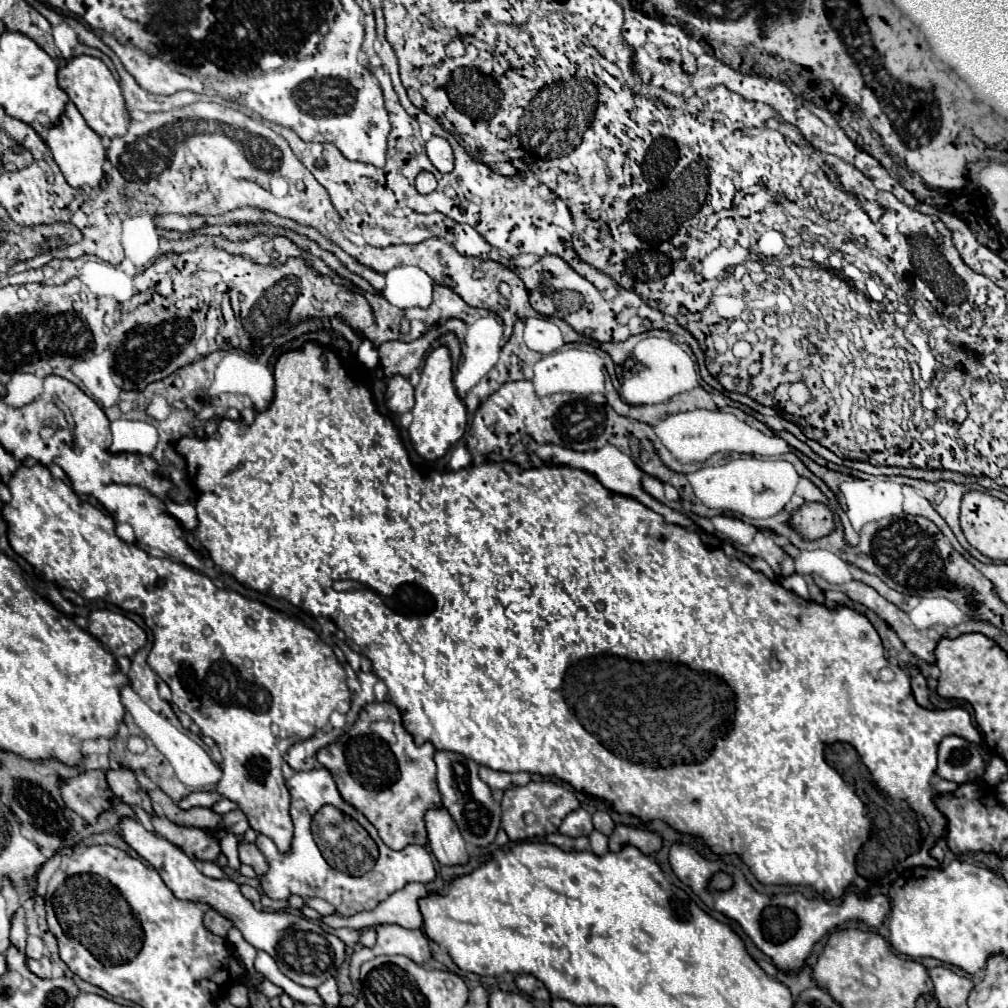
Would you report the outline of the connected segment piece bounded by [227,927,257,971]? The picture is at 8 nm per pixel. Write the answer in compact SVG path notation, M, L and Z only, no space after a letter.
M233 927L233 929L229 931L227 941L229 941L229 943L231 943L231 947L235 949L235 953L243 959L245 967L247 967L249 971L253 971L253 961L255 961L257 949L255 949L253 945L249 945L249 943L243 939L243 935L241 935L241 931L239 931L237 927Z

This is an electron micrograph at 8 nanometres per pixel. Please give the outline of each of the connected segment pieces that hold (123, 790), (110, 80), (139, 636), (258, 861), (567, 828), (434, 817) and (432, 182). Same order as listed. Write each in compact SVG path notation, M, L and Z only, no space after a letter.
M119 767L119 769L107 769L107 783L111 787L111 791L123 799L123 803L127 805L137 805L141 809L145 809L147 813L153 813L151 809L151 799L147 795L145 789L141 789L141 785L135 779L135 773L127 767Z
M77 55L67 61L65 67L57 71L59 85L61 89L69 95L69 99L75 103L87 125L97 133L105 137L117 137L127 133L127 123L129 123L129 113L125 109L125 101L121 95L121 87L107 69L107 65L91 55Z
M97 609L89 615L89 633L107 645L115 657L133 657L147 643L145 631L129 617Z
M241 841L239 843L239 859L241 859L241 863L251 865L257 871L257 877L263 877L267 873L267 869L269 869L269 863L265 861L265 855L257 849L255 843Z
M575 809L565 817L565 821L559 827L559 833L569 835L569 837L579 837L579 835L589 835L593 831L591 815L585 809Z
M431 807L425 813L427 839L433 855L441 865L459 865L469 859L467 845L457 829L453 817L445 807Z
M419 173L415 185L419 193L433 193L433 189L437 189L437 179L433 173Z

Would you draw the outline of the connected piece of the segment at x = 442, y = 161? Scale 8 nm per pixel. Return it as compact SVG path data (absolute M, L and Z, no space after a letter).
M433 137L427 141L427 155L431 163L441 171L449 173L453 169L453 149L447 139L443 137Z

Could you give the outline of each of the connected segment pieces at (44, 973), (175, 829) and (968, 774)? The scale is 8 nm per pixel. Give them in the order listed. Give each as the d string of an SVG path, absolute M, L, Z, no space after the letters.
M47 957L40 960L27 959L27 965L30 971L35 973L37 977L51 977L51 961Z
M151 815L151 821L153 821L155 831L161 837L165 837L167 841L175 843L177 847L181 847L191 859L199 859L199 861L209 859L209 861L215 861L217 855L221 853L217 839L211 837L211 835L207 835L201 829L181 827L181 825L171 823L167 817L159 817L159 815Z
M945 737L939 745L937 757L937 775L947 781L961 785L983 777L985 761L979 753L979 745L973 745L961 737Z

